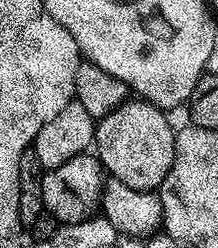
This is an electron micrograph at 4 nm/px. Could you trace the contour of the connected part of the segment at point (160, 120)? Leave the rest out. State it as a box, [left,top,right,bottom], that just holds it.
[93,97,176,191]

